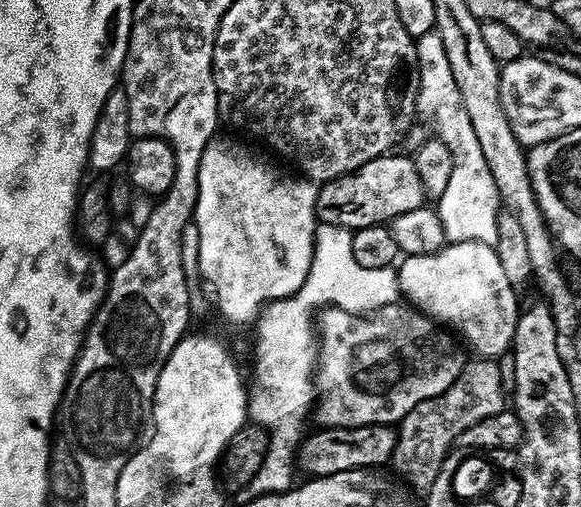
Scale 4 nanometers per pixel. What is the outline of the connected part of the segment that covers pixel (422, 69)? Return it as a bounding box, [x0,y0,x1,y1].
[416,31,499,245]

